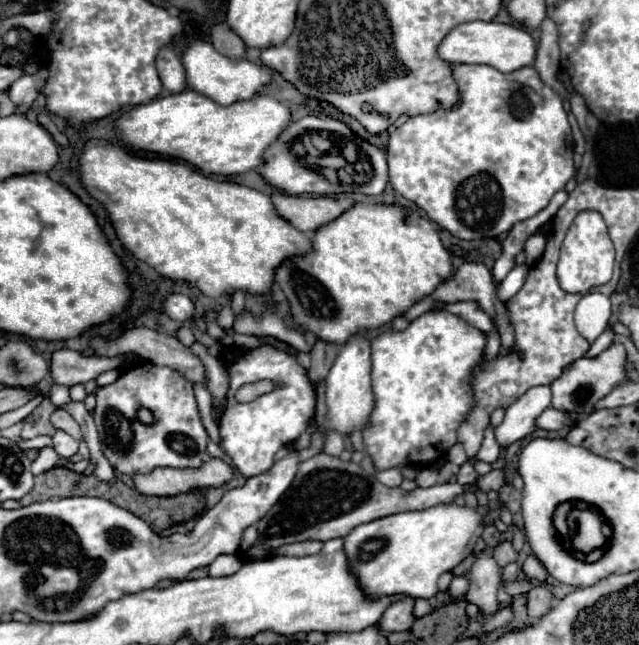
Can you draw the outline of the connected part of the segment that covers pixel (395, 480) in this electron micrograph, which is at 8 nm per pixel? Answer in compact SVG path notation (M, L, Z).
M397 469L377 471L377 473L375 473L375 477L377 477L377 481L381 481L381 483L383 483L383 485L387 485L387 487L399 487L399 485L401 485L401 481L403 481L403 477L401 477L401 473L399 473Z

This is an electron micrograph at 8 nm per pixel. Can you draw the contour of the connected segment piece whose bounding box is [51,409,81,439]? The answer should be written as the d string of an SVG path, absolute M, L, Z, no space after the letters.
M55 409L55 413L51 415L51 425L55 429L63 429L65 433L69 433L75 439L81 439L81 431L79 431L77 421L65 409Z

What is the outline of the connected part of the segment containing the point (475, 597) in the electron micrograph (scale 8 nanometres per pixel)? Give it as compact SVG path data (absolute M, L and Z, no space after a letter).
M479 555L479 559L471 567L471 587L465 595L469 603L475 603L481 613L493 615L499 611L497 603L497 589L501 581L501 567L495 563L493 557Z

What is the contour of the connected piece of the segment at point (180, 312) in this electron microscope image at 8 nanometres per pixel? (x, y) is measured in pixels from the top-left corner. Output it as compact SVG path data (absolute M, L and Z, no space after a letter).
M169 295L165 299L165 313L175 321L193 321L195 319L195 303L187 295Z

